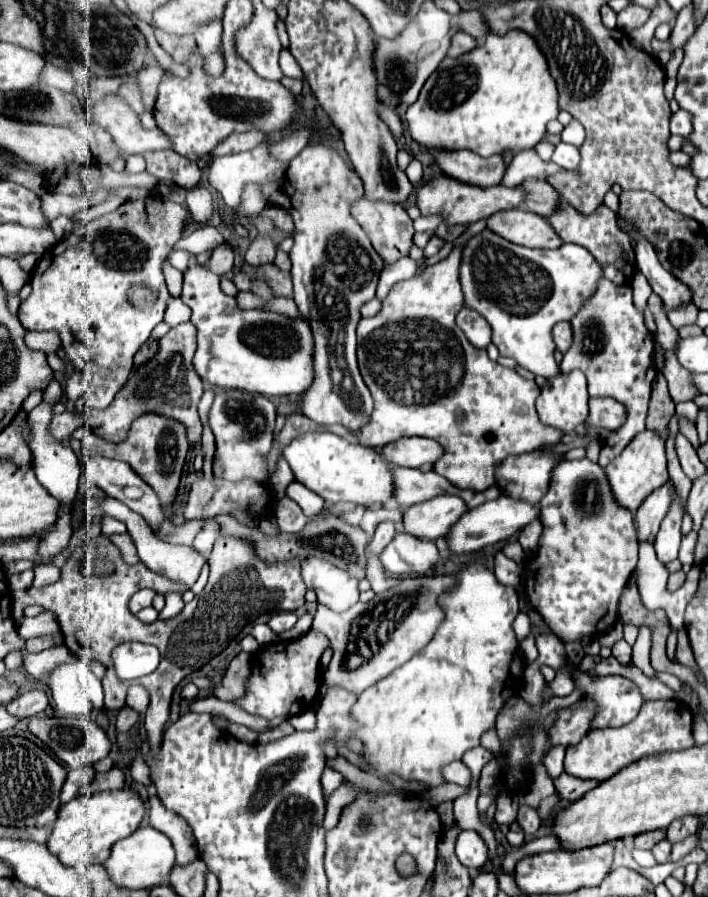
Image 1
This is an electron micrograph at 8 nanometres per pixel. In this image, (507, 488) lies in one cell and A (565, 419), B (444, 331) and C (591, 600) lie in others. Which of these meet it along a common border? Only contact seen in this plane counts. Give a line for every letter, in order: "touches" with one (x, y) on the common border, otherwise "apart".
A: apart
B: touches (510, 456)
C: touches (550, 482)

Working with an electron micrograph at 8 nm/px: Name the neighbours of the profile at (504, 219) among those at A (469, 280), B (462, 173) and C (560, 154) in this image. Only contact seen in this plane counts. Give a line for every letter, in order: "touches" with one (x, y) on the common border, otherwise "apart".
A: touches (521, 245)
B: apart
C: apart

